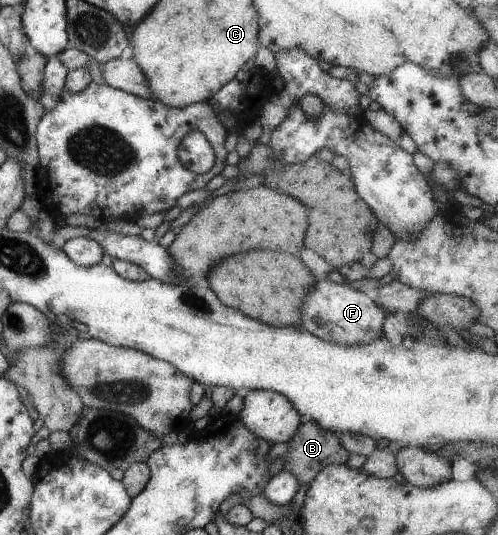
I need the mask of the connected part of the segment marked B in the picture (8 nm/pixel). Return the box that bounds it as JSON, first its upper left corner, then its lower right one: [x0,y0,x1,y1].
[283,420,348,486]

